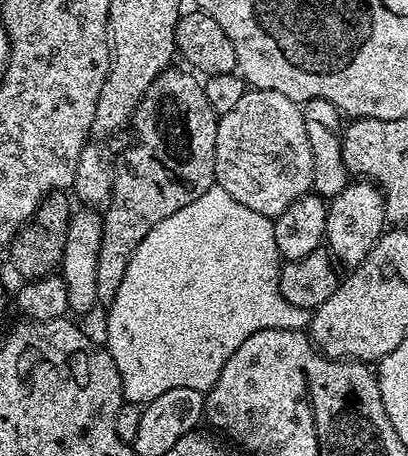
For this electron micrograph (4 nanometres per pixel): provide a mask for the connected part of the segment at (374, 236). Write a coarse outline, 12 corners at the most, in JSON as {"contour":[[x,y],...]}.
{"contour":[[348,182],[327,203],[325,247],[353,269],[385,234],[374,183]]}

